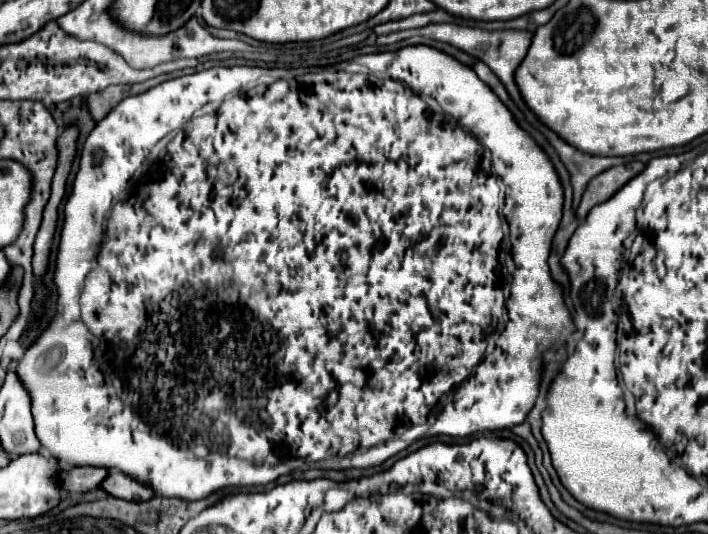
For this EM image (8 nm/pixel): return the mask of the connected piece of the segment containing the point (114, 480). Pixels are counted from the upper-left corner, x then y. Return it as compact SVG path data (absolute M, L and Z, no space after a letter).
M108 474L108 480L102 484L102 490L110 496L116 498L124 498L124 500L148 500L154 496L154 492L150 492L150 488L144 488L140 482L132 482L130 476L124 474Z

